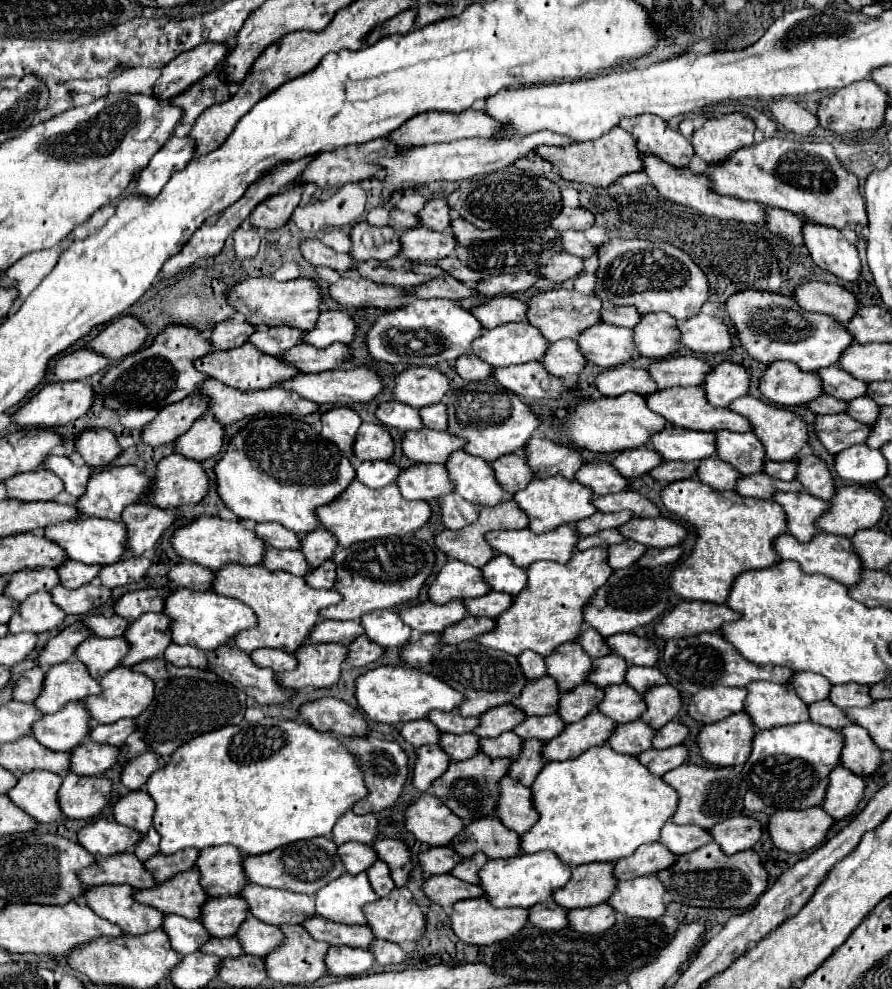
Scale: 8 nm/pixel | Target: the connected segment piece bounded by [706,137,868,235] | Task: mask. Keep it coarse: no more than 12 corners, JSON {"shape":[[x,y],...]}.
{"shape":[[764,139],[710,165],[720,195],[862,235],[858,179],[826,141]]}

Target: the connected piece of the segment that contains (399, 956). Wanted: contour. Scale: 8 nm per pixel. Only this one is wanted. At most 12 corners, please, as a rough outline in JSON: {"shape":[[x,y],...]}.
{"shape":[[378,941],[368,947],[382,967],[400,965],[408,955],[400,945]]}

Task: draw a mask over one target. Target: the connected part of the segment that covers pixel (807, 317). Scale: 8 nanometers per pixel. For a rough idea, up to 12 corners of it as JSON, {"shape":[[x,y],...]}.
{"shape":[[746,289],[724,311],[764,365],[834,365],[852,343],[830,315]]}

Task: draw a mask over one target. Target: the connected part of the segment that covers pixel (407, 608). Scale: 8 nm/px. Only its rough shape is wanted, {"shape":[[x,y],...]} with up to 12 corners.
{"shape":[[462,601],[404,605],[398,615],[414,633],[440,633],[462,621]]}

